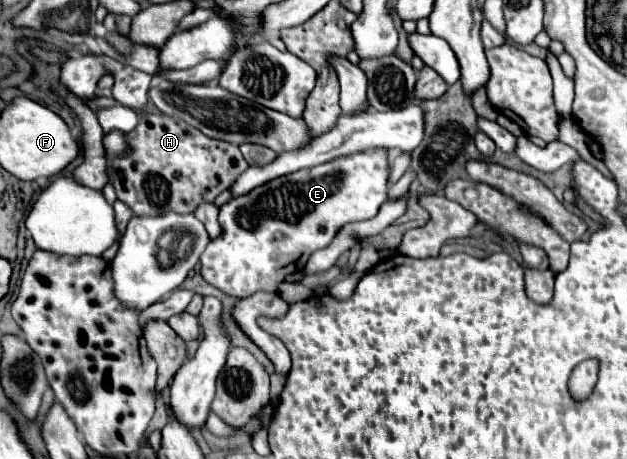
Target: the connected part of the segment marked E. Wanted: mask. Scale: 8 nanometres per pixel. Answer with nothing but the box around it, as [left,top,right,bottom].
[200,153,387,373]

